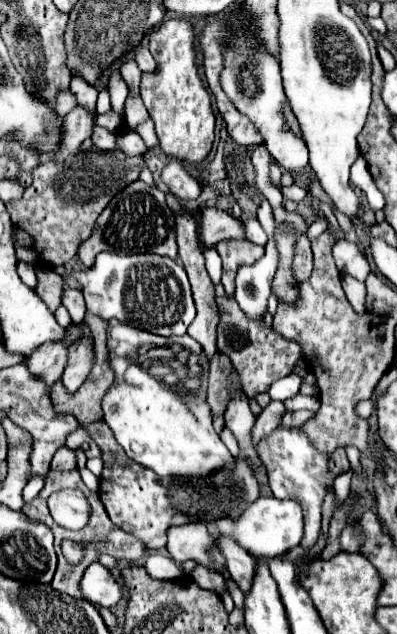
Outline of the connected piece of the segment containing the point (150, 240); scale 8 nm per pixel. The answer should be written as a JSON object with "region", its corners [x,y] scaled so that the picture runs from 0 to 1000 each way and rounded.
{"region":[[[348,282],[327,289],[312,301],[287,308],[272,326],[252,336],[227,377],[217,377],[196,390],[196,409],[217,421],[232,421],[252,396],[277,396],[297,402],[393,399],[443,409],[448,390],[443,390],[443,364],[438,364],[438,336],[413,317],[413,301],[403,301],[398,295],[373,295]]]}

